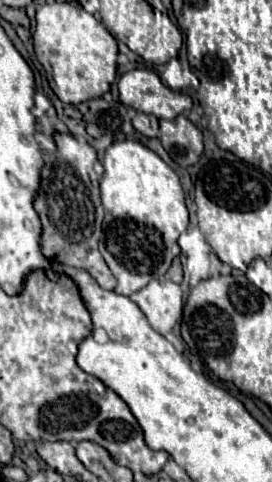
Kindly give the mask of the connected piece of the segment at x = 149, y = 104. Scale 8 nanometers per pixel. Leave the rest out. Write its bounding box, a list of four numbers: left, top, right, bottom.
[118,69,192,119]

